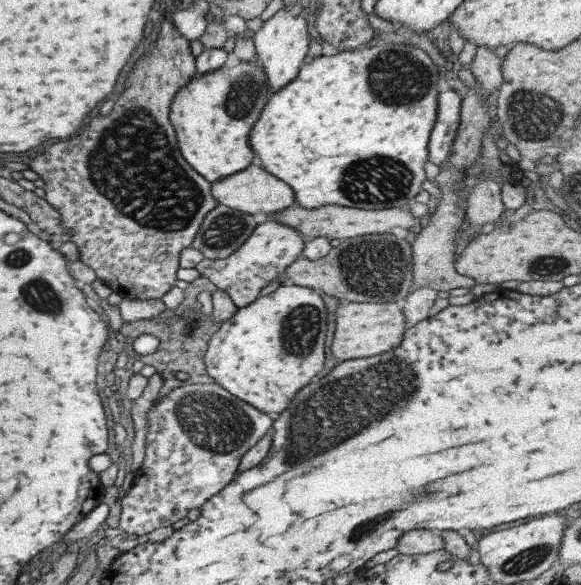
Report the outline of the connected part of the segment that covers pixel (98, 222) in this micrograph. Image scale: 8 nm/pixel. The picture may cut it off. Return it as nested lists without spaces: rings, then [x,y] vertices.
[[[165,18],[158,25],[157,37],[153,43],[153,51],[149,55],[149,51],[141,53],[135,61],[135,65],[131,67],[131,71],[123,77],[123,91],[119,93],[117,101],[113,103],[113,109],[109,115],[99,115],[91,119],[91,129],[89,129],[89,119],[85,121],[85,129],[81,129],[73,139],[61,141],[61,143],[53,143],[51,145],[51,155],[49,149],[43,151],[41,155],[37,155],[35,159],[31,159],[28,163],[28,169],[37,173],[38,178],[43,181],[45,187],[44,199],[51,208],[57,210],[59,214],[60,224],[69,230],[71,241],[78,249],[78,261],[81,261],[87,267],[93,269],[98,279],[103,280],[112,289],[113,292],[121,297],[142,298],[142,299],[160,299],[165,295],[176,283],[175,272],[178,267],[178,257],[180,252],[191,246],[194,236],[197,234],[202,223],[202,218],[217,206],[217,202],[213,199],[210,192],[210,183],[201,177],[183,158],[180,154],[177,140],[174,134],[174,129],[168,120],[168,113],[171,100],[176,96],[176,91],[184,86],[193,76],[196,75],[194,66],[194,58],[190,50],[190,42],[187,41],[174,26],[171,20]]]

